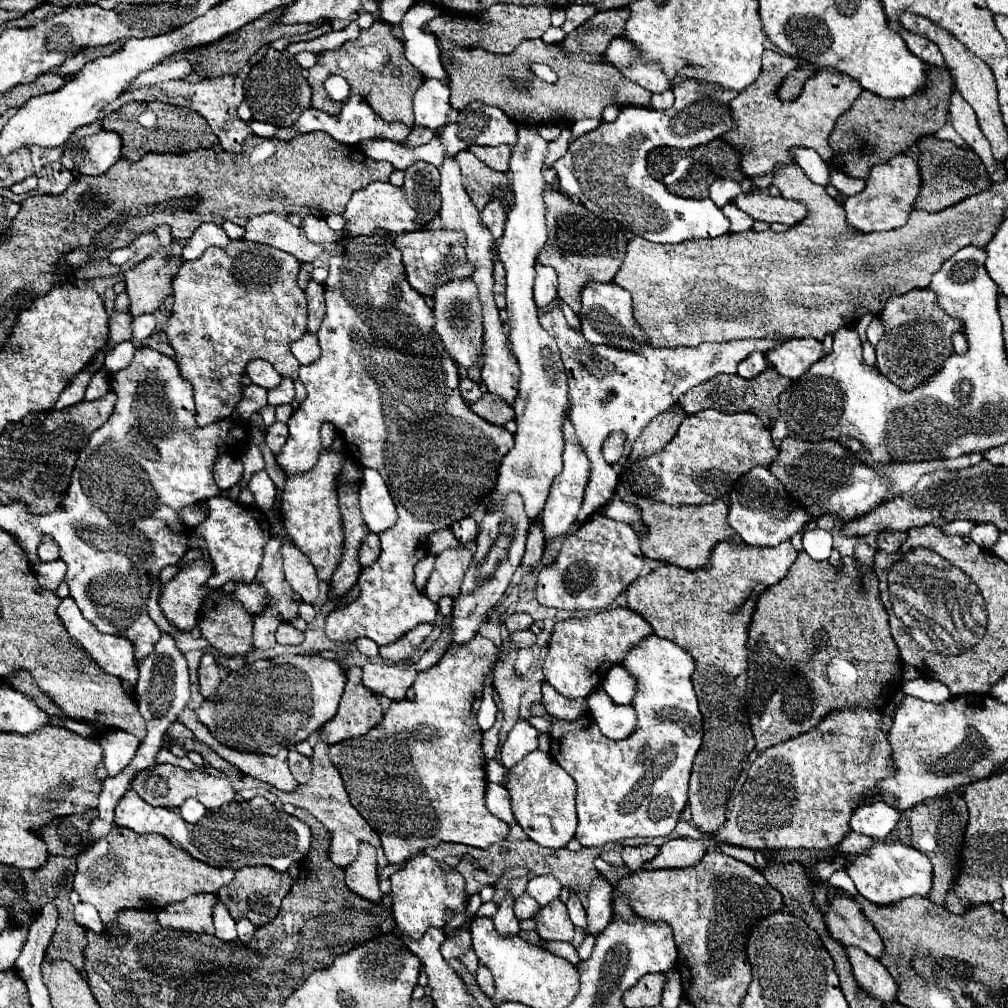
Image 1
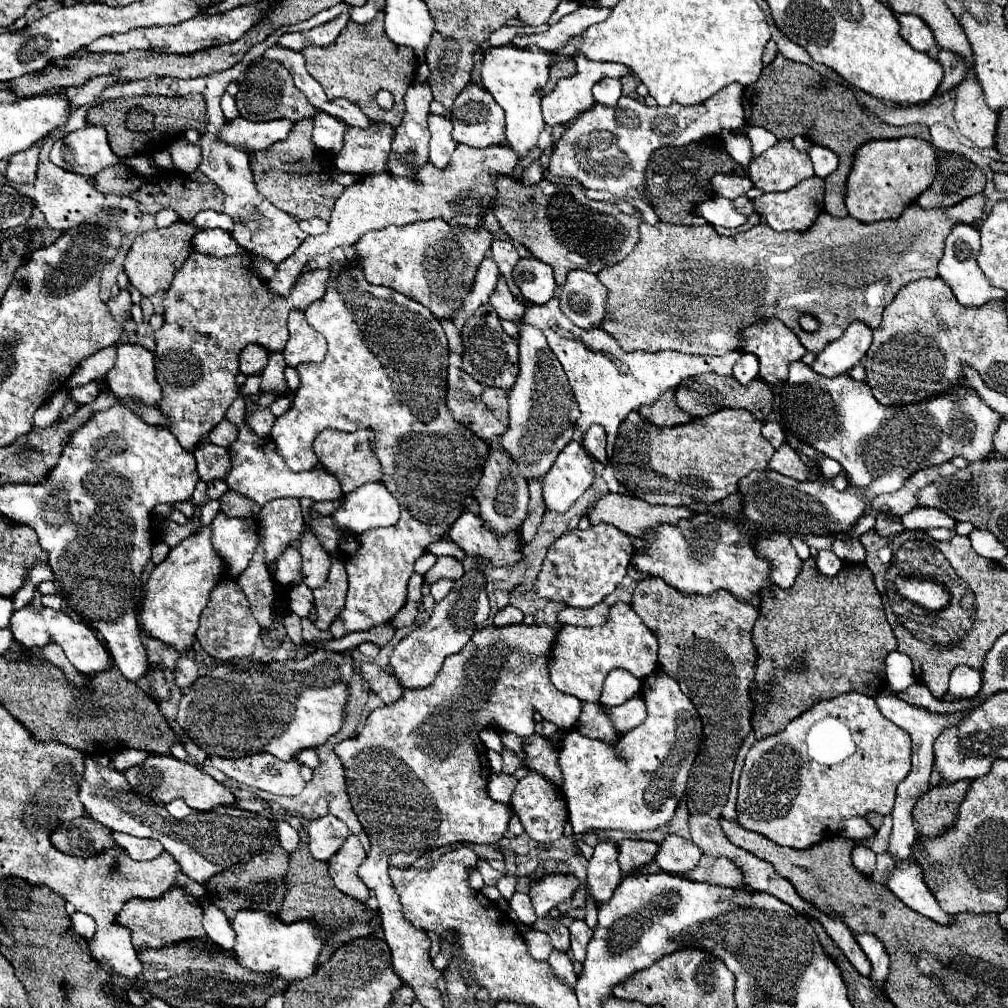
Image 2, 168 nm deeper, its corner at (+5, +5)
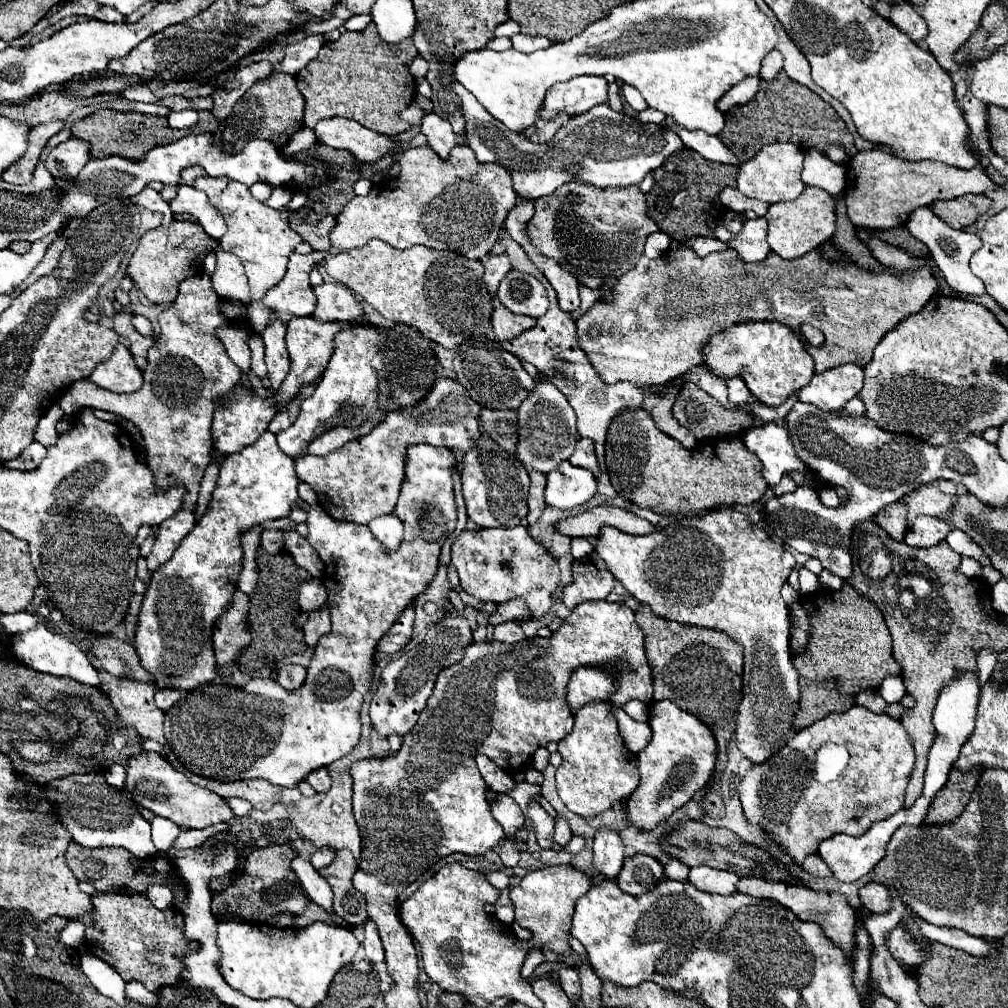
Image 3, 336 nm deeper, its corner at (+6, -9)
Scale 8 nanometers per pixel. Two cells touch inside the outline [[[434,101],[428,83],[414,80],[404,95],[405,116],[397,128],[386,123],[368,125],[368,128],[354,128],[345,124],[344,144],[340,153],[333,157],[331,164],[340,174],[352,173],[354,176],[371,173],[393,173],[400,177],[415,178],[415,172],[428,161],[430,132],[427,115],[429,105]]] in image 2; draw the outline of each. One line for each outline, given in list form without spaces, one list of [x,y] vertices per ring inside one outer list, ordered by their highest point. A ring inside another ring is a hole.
[[[414,80],[413,84],[407,88],[404,95],[405,116],[403,116],[401,124],[394,128],[392,147],[386,163],[388,173],[413,179],[417,169],[427,163],[430,143],[427,115],[430,112],[429,105],[432,101],[434,98],[428,83]]]
[[[386,123],[368,125],[368,128],[354,128],[345,124],[344,144],[340,153],[333,157],[331,164],[335,166],[340,174],[352,173],[354,176],[369,175],[371,173],[385,173],[387,160],[394,138],[394,127]]]

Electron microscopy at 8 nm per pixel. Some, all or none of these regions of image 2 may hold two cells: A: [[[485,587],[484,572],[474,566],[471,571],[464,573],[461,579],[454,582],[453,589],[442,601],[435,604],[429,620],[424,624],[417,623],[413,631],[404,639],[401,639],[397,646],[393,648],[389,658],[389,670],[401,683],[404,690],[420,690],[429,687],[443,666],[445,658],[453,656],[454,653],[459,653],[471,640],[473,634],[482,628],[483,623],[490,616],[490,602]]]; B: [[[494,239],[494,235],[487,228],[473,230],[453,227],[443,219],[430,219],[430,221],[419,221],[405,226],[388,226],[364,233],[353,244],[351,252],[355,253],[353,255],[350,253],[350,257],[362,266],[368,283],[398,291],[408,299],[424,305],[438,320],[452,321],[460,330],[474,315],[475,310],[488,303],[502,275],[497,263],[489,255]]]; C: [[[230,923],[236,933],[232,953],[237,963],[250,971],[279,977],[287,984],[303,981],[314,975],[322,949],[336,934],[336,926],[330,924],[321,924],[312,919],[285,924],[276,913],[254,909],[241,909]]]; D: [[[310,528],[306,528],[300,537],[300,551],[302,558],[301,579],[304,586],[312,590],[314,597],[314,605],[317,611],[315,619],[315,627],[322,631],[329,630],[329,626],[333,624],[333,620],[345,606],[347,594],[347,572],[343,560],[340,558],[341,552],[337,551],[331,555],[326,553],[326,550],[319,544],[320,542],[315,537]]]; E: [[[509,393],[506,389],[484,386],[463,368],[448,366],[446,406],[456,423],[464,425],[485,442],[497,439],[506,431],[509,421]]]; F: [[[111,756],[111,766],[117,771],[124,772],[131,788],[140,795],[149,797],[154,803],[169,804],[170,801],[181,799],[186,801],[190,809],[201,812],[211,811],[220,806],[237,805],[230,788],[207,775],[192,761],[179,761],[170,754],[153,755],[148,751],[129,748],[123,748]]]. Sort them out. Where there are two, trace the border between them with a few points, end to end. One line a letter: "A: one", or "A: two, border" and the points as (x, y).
A: one
B: two, border (488, 255), (478, 264), (469, 294), (461, 307), (452, 313), (450, 320)
C: one
D: two, border (330, 555), (330, 566), (326, 579), (317, 588), (312, 590)
E: two, border (484, 386), (480, 391), (479, 399), (505, 426)
F: two, border (152, 754), (149, 754), (140, 763), (129, 767), (124, 772)

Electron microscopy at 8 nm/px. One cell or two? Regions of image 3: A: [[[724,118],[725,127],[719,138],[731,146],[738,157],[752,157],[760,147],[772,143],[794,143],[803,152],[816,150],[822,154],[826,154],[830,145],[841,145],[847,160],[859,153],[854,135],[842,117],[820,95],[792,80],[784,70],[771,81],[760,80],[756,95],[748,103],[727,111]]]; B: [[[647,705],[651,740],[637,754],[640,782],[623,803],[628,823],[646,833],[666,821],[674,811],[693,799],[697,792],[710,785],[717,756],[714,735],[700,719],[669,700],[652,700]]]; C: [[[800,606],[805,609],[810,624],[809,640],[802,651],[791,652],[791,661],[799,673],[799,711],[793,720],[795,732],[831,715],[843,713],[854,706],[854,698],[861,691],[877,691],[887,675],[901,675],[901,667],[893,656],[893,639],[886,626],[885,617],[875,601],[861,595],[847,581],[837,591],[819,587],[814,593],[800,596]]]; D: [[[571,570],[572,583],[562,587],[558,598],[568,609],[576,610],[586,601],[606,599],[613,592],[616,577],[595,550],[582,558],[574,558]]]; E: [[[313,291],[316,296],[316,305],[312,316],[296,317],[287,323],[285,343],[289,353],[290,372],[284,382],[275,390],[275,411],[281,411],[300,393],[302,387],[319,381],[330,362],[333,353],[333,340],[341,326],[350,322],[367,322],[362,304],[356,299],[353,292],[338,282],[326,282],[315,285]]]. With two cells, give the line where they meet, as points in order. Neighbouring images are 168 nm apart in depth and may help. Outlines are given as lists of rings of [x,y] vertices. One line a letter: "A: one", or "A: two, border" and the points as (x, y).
A: one
B: one
C: one
D: one
E: two, border (310, 316), (320, 322), (334, 320), (341, 325)

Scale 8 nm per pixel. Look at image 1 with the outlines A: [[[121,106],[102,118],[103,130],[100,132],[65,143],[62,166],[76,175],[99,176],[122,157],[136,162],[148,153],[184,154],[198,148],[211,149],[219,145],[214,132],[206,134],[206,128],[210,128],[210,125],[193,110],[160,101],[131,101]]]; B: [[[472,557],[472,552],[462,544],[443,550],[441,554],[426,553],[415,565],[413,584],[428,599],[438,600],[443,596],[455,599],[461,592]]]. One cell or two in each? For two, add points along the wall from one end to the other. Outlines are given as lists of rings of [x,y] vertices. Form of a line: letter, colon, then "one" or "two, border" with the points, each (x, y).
A: two, border (103, 130), (113, 131), (121, 139), (120, 154), (122, 156)
B: two, border (435, 555), (434, 564), (424, 590)

